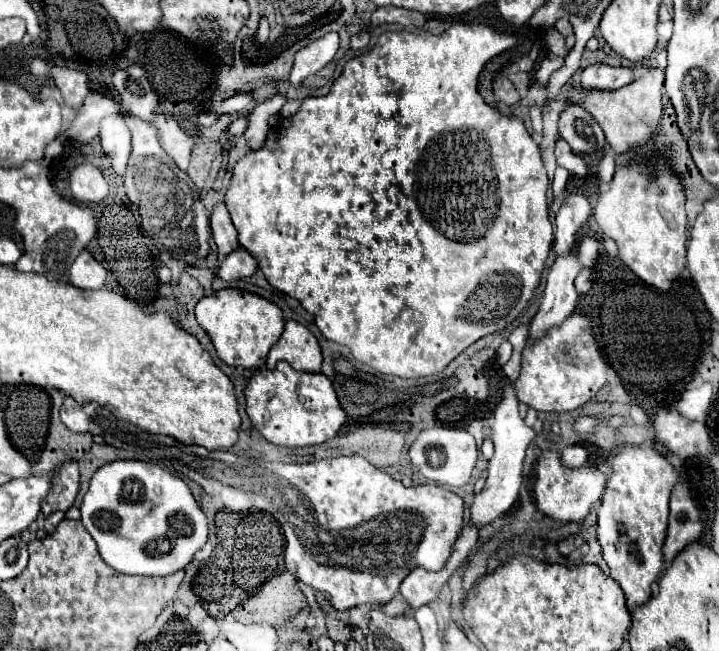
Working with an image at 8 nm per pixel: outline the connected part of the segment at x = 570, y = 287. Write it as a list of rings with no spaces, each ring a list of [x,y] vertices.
[[[572,248],[570,252],[558,256],[552,262],[548,272],[548,284],[544,290],[544,300],[530,322],[530,340],[540,338],[546,330],[558,326],[574,312],[574,306],[578,302],[574,280],[582,270],[584,266],[578,260],[578,248]]]

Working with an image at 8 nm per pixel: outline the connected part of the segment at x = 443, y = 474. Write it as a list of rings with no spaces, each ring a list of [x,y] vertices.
[[[434,426],[434,428],[426,428],[418,434],[418,438],[414,440],[414,444],[408,450],[412,464],[436,486],[444,486],[444,488],[460,488],[464,484],[468,484],[470,474],[476,466],[476,458],[478,458],[478,448],[474,438],[466,432],[466,430],[454,430],[454,428],[442,428],[442,426]]]

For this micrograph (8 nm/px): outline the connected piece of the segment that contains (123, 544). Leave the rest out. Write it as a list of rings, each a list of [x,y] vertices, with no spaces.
[[[116,460],[104,464],[90,480],[90,488],[80,506],[82,524],[96,540],[100,556],[108,566],[122,574],[148,574],[162,576],[182,570],[190,564],[190,558],[208,540],[208,522],[190,488],[172,472],[162,470],[156,464],[142,460]]]

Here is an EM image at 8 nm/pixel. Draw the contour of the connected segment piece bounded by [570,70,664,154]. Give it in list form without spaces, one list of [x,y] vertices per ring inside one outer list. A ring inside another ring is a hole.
[[[646,70],[644,76],[634,80],[632,84],[612,90],[612,92],[580,92],[570,90],[570,104],[584,106],[594,120],[604,128],[608,144],[614,148],[616,154],[628,152],[636,146],[652,143],[652,136],[660,130],[662,120],[662,86],[664,86],[664,70]]]

